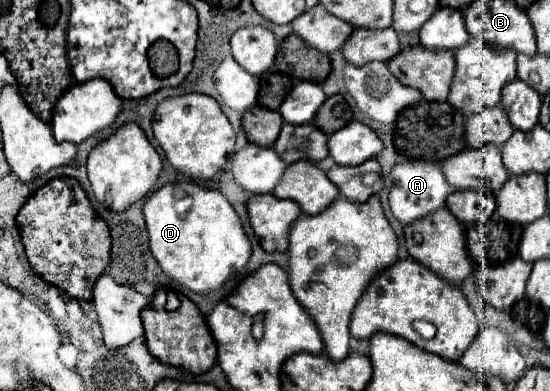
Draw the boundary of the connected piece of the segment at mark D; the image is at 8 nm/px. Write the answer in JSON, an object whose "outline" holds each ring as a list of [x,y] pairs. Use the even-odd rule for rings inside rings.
{"outline":[[[189,181],[167,183],[143,203],[143,215],[145,215],[145,223],[149,231],[151,253],[163,267],[165,275],[189,287],[195,293],[209,293],[209,291],[219,289],[231,277],[231,273],[241,271],[251,257],[251,243],[243,231],[241,219],[235,213],[233,205],[227,201],[227,197],[221,195],[221,191],[205,189]]]}

